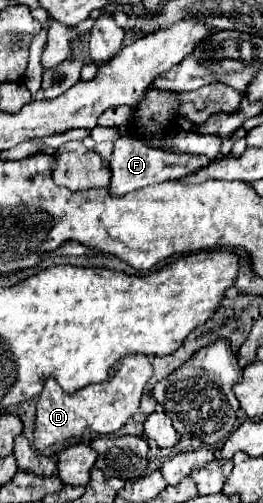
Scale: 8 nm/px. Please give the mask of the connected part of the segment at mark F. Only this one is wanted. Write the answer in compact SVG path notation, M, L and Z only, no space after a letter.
M96 126L90 132L93 140L112 140L115 145L113 156L111 156L111 184L109 184L109 194L113 196L123 196L127 192L151 186L151 184L161 184L167 180L177 180L183 176L189 176L191 172L207 166L211 160L207 156L189 156L189 154L173 154L165 152L153 146L147 146L129 135L120 135L117 128Z

